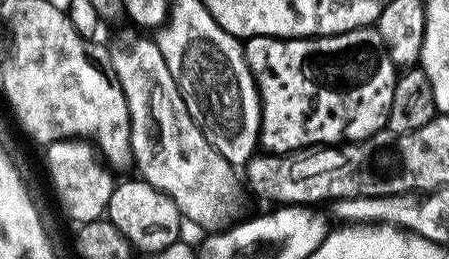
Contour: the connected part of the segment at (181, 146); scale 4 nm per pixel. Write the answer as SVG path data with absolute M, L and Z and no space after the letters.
M156 39L129 40L111 52L111 60L112 56L113 68L111 67L111 72L116 83L120 84L121 89L125 91L130 117L150 116L154 126L157 127L157 149L154 150L153 156L138 155L135 160L135 168L141 171L138 172L140 179L146 180L151 186L163 189L173 199L175 206L179 206L182 217L188 223L190 220L191 223L198 224L201 228L209 228L205 230L228 228L242 215L239 204L241 188L237 185L236 174L233 173L236 172L234 165L229 164L223 158L223 154L219 154L219 150L215 150L206 129L193 121L193 116L187 110L181 92L177 88L175 78L171 78L171 74L167 70L167 62L159 50Z

